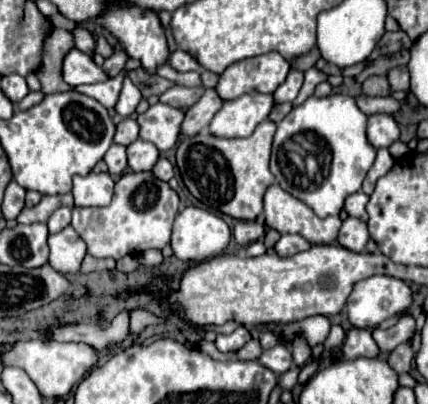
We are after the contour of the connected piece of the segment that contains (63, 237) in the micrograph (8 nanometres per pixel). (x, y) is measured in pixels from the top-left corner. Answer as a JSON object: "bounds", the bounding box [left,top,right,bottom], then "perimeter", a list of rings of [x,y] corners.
{"bounds":[49,227,87,273],"perimeter":[[[65,227],[63,231],[49,235],[49,249],[49,265],[59,273],[77,273],[87,253],[85,241],[73,227]]]}

